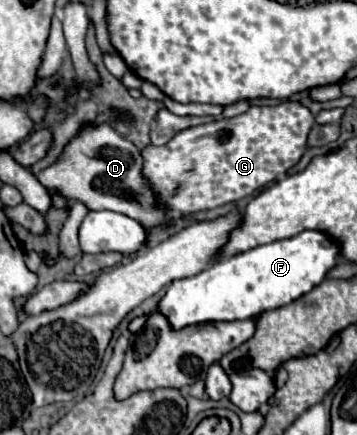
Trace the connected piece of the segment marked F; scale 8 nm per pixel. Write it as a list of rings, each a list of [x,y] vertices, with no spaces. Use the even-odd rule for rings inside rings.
[[[303,231],[291,239],[259,245],[229,259],[208,265],[201,273],[177,279],[153,313],[167,317],[173,331],[207,321],[237,321],[259,317],[265,311],[283,307],[319,285],[335,265],[339,247],[321,231]]]

